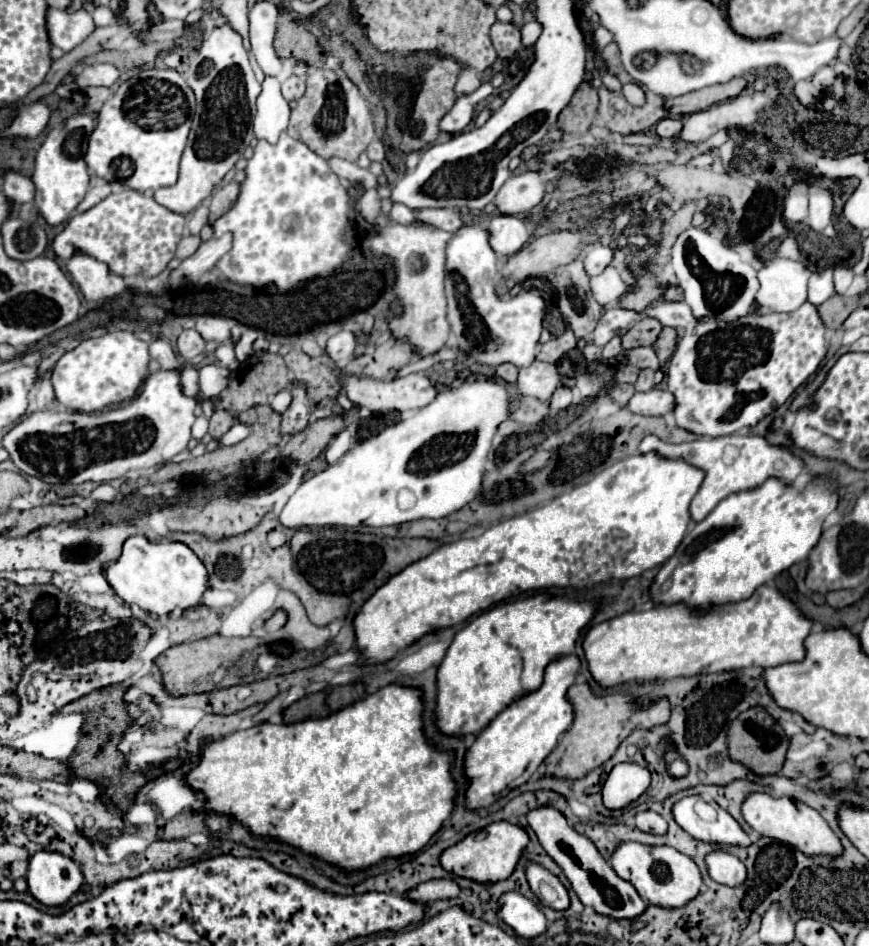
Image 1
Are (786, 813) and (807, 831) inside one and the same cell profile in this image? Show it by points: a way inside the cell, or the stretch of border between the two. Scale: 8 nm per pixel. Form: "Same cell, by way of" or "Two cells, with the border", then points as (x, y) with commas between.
Same cell, by way of (802, 827)

